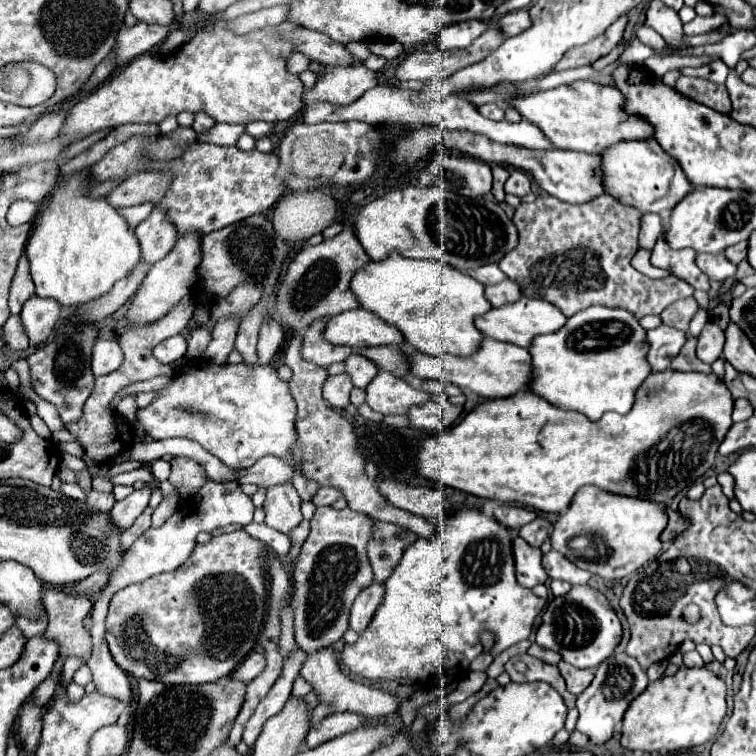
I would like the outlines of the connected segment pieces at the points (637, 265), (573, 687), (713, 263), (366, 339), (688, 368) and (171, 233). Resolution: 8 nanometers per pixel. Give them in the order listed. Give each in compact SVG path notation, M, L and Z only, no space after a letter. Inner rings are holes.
M637 250L637 254L635 254L631 264L633 264L635 270L639 270L641 274L645 274L649 278L667 278L667 276L671 276L669 270L651 266L651 262L649 262L649 250Z
M563 660L557 664L557 668L561 670L561 676L563 676L565 682L567 682L567 690L569 690L571 694L575 694L575 696L583 694L583 690L591 684L591 680L593 680L595 674L593 668L589 668L589 670L579 670L579 668L571 666L571 664L567 664L567 662L563 662Z
M697 254L695 264L711 278L717 282L723 282L727 278L735 276L737 266L733 266L723 254Z
M355 308L347 310L339 316L327 320L323 336L333 346L351 346L351 348L367 348L367 346L383 346L383 344L399 344L403 336L393 326L387 326L371 314L369 310Z
M689 334L687 340L685 340L685 346L681 348L679 356L673 358L671 366L673 366L675 370L683 370L683 372L707 372L707 374L709 374L709 372L711 372L711 366L699 362L697 356L695 356L695 342L697 342L697 340Z
M153 208L151 216L135 228L135 236L141 244L141 256L147 264L163 258L179 238L175 224L161 208Z

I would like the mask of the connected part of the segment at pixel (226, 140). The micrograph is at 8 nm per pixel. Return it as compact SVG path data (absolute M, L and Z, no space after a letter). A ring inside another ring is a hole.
M217 124L213 126L207 134L199 134L199 140L207 140L219 146L235 146L235 142L239 140L239 136L245 132L245 126L241 124Z

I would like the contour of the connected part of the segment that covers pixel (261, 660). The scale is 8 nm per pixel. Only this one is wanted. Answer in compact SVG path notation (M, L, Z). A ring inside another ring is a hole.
M251 652L237 668L235 672L231 674L231 678L239 678L241 682L251 682L253 678L257 678L263 668L267 666L267 660L265 660L265 654L263 652Z

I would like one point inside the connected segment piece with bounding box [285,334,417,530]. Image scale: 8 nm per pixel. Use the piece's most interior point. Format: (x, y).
(326, 450)

